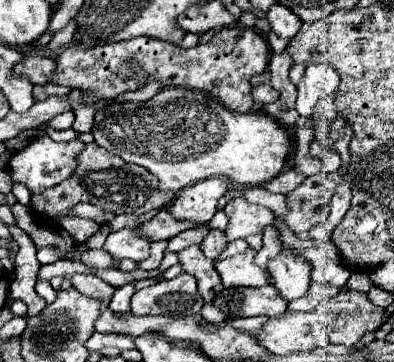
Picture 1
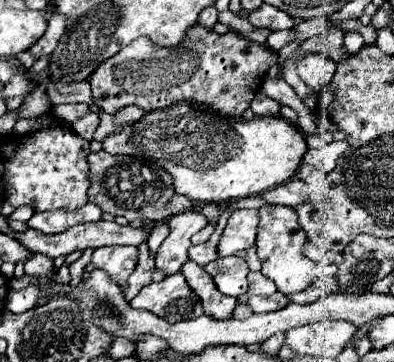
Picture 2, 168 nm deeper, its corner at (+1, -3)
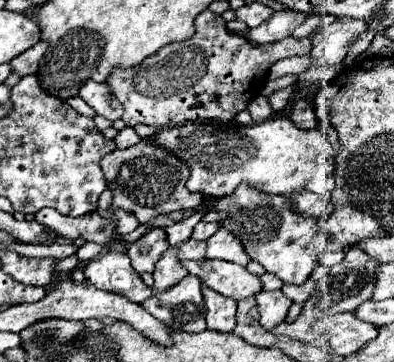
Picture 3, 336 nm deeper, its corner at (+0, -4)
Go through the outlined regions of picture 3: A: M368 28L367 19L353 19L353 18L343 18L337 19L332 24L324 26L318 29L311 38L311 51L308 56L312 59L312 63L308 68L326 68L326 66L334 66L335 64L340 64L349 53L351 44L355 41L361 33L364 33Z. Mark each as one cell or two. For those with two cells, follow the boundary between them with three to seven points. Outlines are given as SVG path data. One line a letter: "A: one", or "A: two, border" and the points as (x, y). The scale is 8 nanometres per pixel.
A: one

